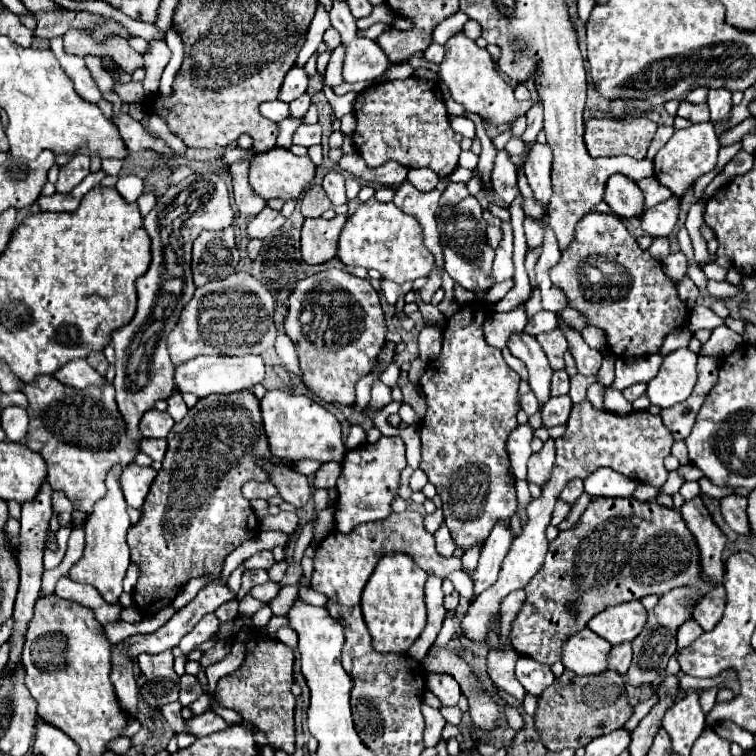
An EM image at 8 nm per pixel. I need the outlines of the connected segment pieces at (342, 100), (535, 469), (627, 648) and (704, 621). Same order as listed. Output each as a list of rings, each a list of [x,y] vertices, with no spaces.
[[[324,81],[323,91],[337,119],[341,119],[345,114],[353,112],[353,105],[357,98],[357,93],[350,91],[345,95],[337,96]]]
[[[549,439],[549,441],[545,441],[545,445],[543,445],[543,449],[539,453],[531,455],[527,481],[543,485],[551,477],[553,463],[555,463],[555,441]]]
[[[621,643],[621,645],[613,647],[611,653],[609,653],[607,669],[613,669],[613,671],[625,675],[629,665],[631,665],[631,645],[629,643]]]
[[[717,585],[717,589],[711,589],[695,607],[693,619],[703,627],[703,631],[711,631],[725,611],[725,587]]]

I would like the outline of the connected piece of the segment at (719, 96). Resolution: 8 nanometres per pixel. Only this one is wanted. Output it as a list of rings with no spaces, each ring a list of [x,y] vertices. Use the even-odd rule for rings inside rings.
[[[709,89],[709,99],[707,105],[711,109],[711,121],[725,121],[729,117],[729,111],[733,107],[731,103],[731,93],[727,89]]]

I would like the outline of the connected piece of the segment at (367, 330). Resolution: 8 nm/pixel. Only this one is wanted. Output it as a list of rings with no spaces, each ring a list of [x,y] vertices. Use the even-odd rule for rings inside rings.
[[[341,269],[305,277],[289,297],[285,333],[293,341],[303,373],[303,383],[325,403],[355,403],[355,383],[373,373],[377,355],[385,345],[387,325],[379,295],[367,279]]]

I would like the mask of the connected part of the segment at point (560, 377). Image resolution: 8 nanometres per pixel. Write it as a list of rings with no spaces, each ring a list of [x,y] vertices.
[[[555,371],[551,381],[551,395],[567,395],[569,393],[569,375],[565,371]]]

